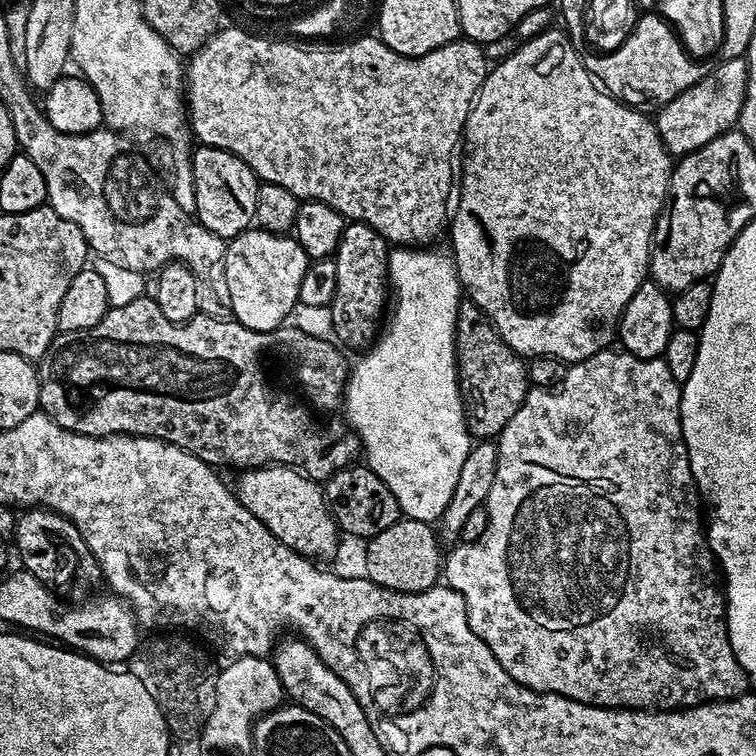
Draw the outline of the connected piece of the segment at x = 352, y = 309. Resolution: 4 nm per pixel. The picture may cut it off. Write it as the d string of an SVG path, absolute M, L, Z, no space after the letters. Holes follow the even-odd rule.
M345 223L340 245L336 247L334 253L338 266L338 286L334 290L334 298L330 305L333 332L331 335L341 345L349 344L352 348L363 349L377 339L386 316L386 305L390 300L389 251L388 241L383 240L369 224ZM384 303L386 303L385 308Z

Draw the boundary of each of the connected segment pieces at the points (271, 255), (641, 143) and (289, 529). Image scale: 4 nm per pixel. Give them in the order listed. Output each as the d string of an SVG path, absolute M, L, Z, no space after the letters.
M253 226L233 236L224 249L224 277L228 288L231 315L242 326L255 332L273 332L298 308L302 274L306 274L310 261L306 250L288 234L266 232Z
M552 26L547 31L538 33L536 37L531 37L523 41L517 47L516 51L510 55L503 57L499 61L500 64L489 71L488 76L484 80L480 92L476 95L476 103L472 105L472 113L468 116L468 121L464 123L464 135L462 137L462 156L464 152L464 177L458 180L458 196L460 192L460 201L455 201L454 215L450 220L450 232L452 228L452 248L451 255L456 261L456 272L460 276L461 289L466 293L467 299L473 300L475 304L487 314L489 321L498 330L498 334L506 342L506 346L510 346L518 355L531 358L534 356L549 356L550 358L558 358L565 364L571 366L577 364L580 360L590 358L595 352L605 351L609 347L611 340L615 341L618 336L620 319L626 310L626 302L630 302L630 298L634 298L634 294L638 290L638 286L642 286L642 282L649 279L648 263L650 262L650 254L652 253L652 232L656 229L656 223L660 217L661 210L664 209L664 202L668 199L668 187L670 186L670 178L674 167L674 157L671 152L666 150L666 146L662 142L662 138L658 134L655 123L651 119L644 117L643 111L637 110L635 107L629 107L625 103L621 103L610 93L606 92L593 79L591 73L588 72L581 54L576 53L577 45L569 39L567 31L561 30L559 27Z
M269 464L263 468L250 468L239 473L240 481L234 484L236 497L286 546L290 546L298 554L309 558L316 556L332 556L336 552L336 547L342 541L341 533L336 526L336 519L332 517L332 512L328 508L328 497L324 495L323 487L317 481L311 480L303 472L297 472L295 468L285 468L282 464Z

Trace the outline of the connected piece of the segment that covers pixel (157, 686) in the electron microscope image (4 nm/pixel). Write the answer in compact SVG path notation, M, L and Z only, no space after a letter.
M168 634L157 635L160 637L137 647L128 661L128 670L153 695L154 702L158 703L166 718L169 735L173 739L178 738L186 742L195 741L217 698L217 675L210 672L208 656L197 641L194 643L182 637L185 636L182 634L164 635Z

